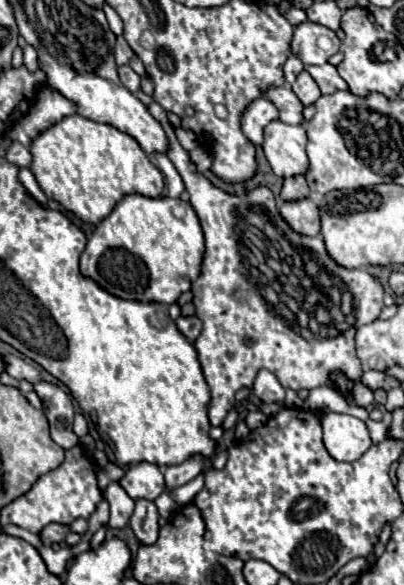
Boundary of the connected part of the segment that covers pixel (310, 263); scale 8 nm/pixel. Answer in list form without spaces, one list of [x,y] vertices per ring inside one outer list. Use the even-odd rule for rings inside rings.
[[[157,102],[149,104],[149,112],[161,122],[169,138],[169,158],[185,182],[191,206],[195,208],[205,234],[205,260],[199,278],[193,282],[191,302],[195,306],[195,316],[203,322],[203,330],[195,340],[195,350],[211,390],[211,402],[207,406],[211,426],[223,424],[225,416],[235,406],[235,392],[251,388],[255,374],[261,368],[273,372],[281,386],[291,390],[329,386],[329,372],[343,370],[349,378],[357,380],[353,402],[357,406],[373,404],[373,392],[359,382],[363,370],[355,356],[353,336],[361,326],[371,324],[379,316],[383,308],[383,286],[361,268],[349,270],[337,264],[329,252],[325,252],[325,242],[321,238],[293,232],[293,228],[281,218],[275,196],[269,188],[257,186],[247,190],[245,196],[235,196],[215,186],[197,170],[189,152],[179,144],[175,130],[167,120],[167,112]]]

